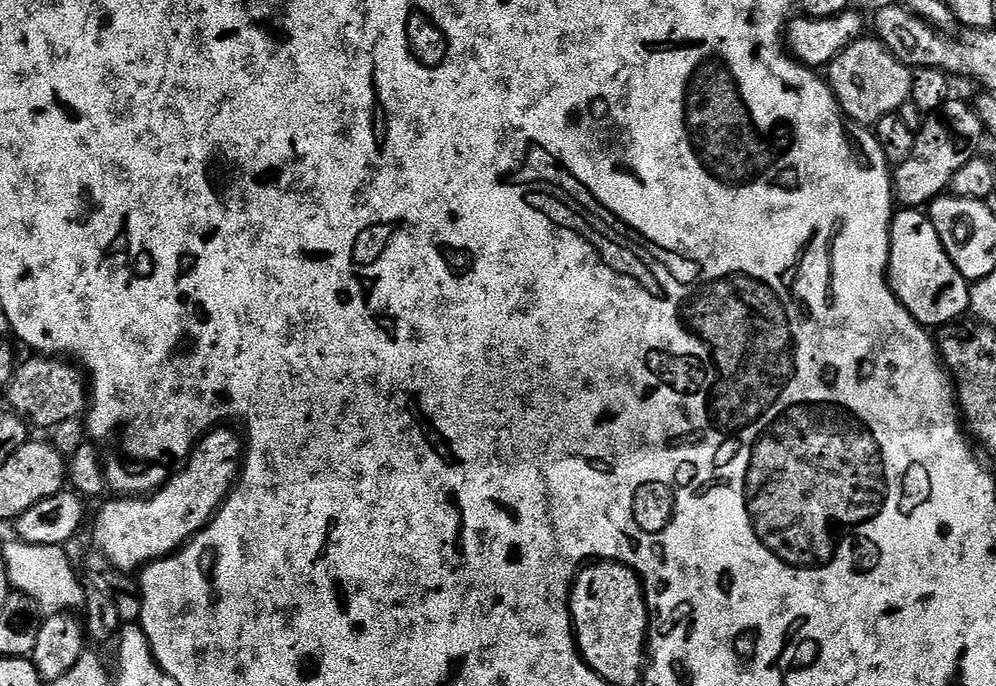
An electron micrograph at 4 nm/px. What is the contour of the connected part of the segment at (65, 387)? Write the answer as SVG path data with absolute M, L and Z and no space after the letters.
M39 354L31 358L33 360L26 361L21 368L19 365L13 371L12 380L6 389L7 407L17 416L24 417L33 429L56 428L75 416L83 417L90 399L85 373L75 363L65 362L60 358Z

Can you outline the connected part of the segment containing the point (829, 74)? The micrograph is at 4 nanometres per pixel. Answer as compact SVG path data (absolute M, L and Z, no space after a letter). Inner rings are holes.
M861 38L846 46L842 54L832 59L832 63L826 69L826 79L840 104L841 113L849 121L857 120L860 124L874 126L882 118L899 113L900 107L909 103L912 94L912 73L913 69L907 68L902 61L894 58L894 54L890 54L890 50L882 41L875 38Z

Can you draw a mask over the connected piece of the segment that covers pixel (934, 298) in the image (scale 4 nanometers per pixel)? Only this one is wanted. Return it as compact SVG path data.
M904 208L897 211L892 217L892 229L890 230L890 254L888 255L888 285L892 287L892 293L898 298L902 306L920 324L929 329L936 330L941 326L961 319L963 312L969 311L970 280L956 269L954 261L948 257L944 244L940 241L941 229L934 226L934 222L928 217L927 211L919 208Z

